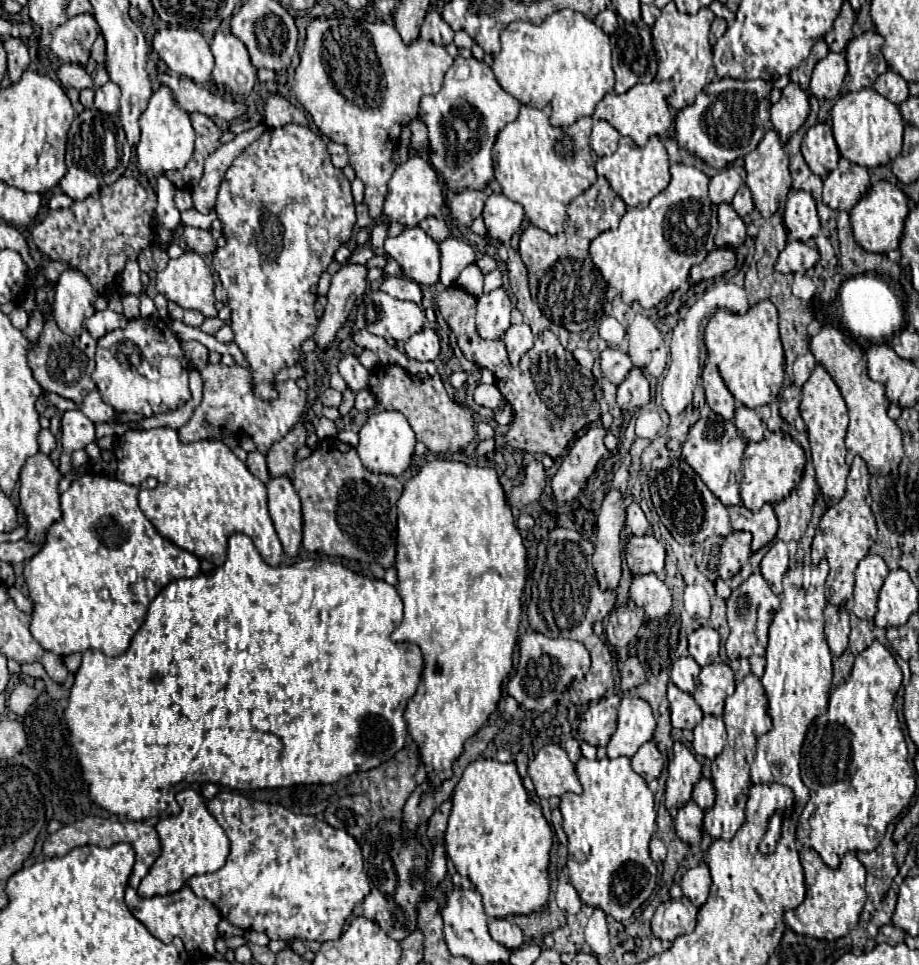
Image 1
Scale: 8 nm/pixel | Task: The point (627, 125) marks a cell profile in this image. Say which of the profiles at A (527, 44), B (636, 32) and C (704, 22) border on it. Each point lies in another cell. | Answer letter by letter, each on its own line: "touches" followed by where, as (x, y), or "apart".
A: touches (600, 100)
B: touches (633, 86)
C: touches (671, 94)

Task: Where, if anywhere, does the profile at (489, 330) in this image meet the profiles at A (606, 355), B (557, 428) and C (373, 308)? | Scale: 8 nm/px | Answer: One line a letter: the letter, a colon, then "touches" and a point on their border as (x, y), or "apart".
A: apart
B: touches (475, 326)
C: apart

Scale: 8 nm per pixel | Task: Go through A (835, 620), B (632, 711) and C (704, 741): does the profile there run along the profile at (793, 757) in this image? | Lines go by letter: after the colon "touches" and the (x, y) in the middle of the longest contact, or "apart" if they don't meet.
A: touches (824, 633)
B: apart
C: apart

